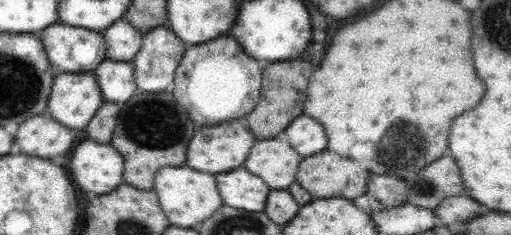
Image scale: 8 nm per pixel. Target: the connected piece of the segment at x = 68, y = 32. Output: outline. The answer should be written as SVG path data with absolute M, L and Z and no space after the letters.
M57 22L46 26L39 39L54 75L92 71L105 59L106 48L98 31Z

